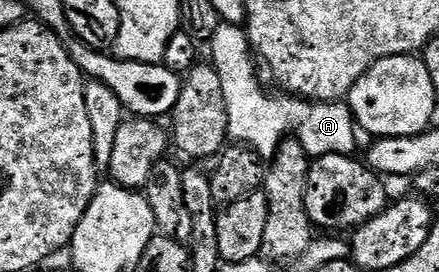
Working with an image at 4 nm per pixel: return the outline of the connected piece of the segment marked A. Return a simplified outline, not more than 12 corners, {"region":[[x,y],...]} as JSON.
{"region":[[248,33],[209,41],[229,135],[272,159],[294,136],[311,158],[352,155],[344,101],[267,94]]}

